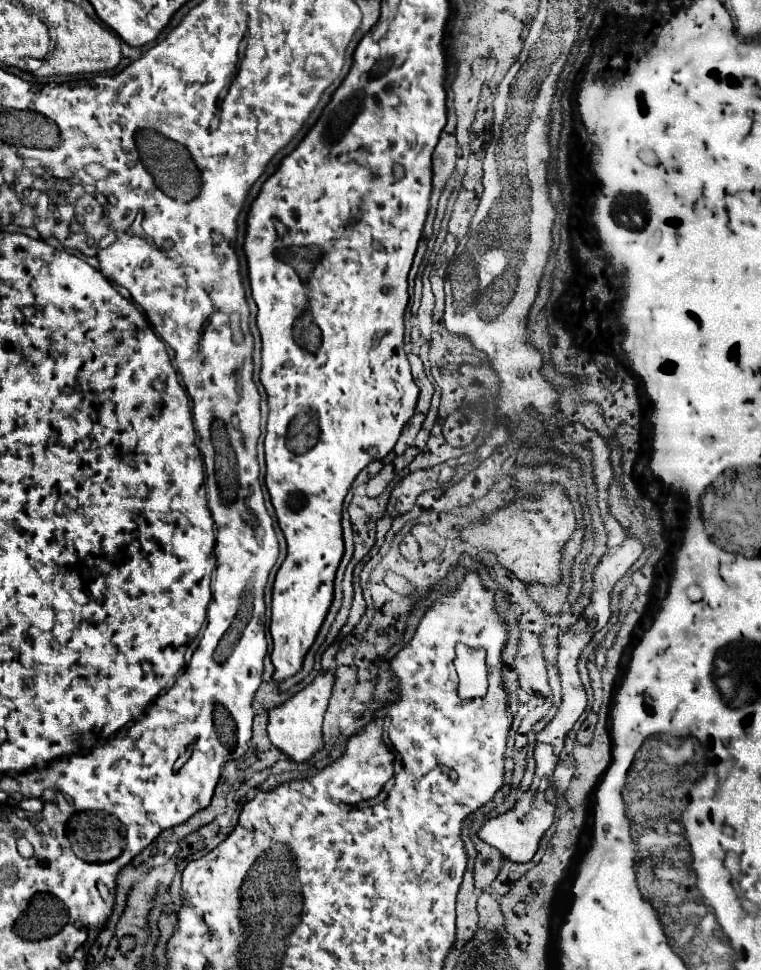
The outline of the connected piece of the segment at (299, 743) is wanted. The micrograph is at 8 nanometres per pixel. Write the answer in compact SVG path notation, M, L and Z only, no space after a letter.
M338 639L322 655L322 673L318 673L310 685L300 689L294 697L290 697L280 707L268 709L268 737L272 745L276 745L296 763L310 759L318 749L322 749L322 721L332 693L332 681L336 671L336 663L334 663L336 649L338 649Z

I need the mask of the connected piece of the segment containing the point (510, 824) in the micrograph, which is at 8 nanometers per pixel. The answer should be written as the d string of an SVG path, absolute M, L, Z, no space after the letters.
M536 789L534 795L528 791L528 793L524 793L524 797L518 799L518 803L516 803L516 807L512 811L504 813L504 815L500 815L496 819L486 821L478 835L486 843L490 843L492 847L502 851L502 855L506 859L516 861L516 863L528 863L534 857L542 835L548 831L548 827L554 821L554 809L556 809L556 805L548 799L546 791Z

